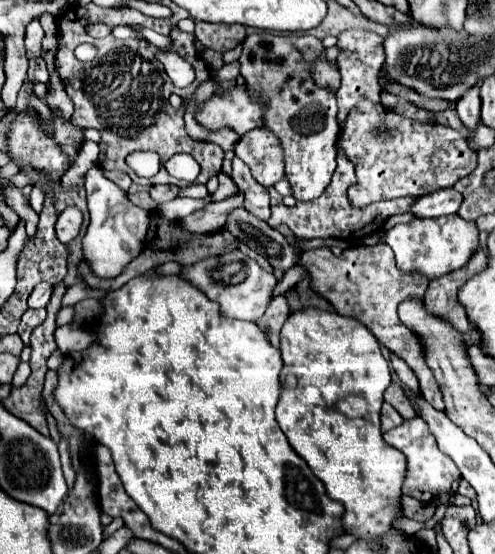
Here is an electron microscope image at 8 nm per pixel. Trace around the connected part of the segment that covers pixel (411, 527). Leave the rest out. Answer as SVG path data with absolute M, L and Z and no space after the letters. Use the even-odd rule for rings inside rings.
M402 517L402 519L396 519L396 521L394 521L394 527L396 527L396 529L400 529L400 531L406 531L408 535L414 535L414 533L416 533L416 531L420 531L422 527L432 529L432 523L434 523L434 519L432 519L432 521L428 521L428 523L418 523L418 521L412 521L412 519Z

